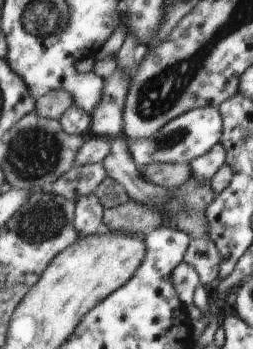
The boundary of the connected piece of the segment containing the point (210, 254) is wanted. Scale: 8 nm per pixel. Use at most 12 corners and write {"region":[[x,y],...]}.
{"region":[[206,236],[191,239],[184,262],[204,285],[218,279],[221,256]]}

